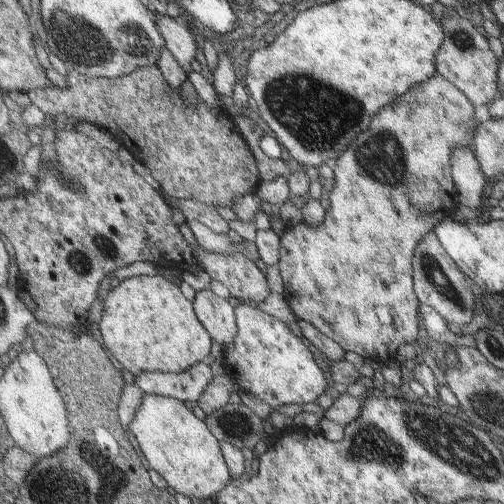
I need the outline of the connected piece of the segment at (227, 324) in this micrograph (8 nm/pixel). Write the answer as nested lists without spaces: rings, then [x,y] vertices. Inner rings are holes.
[[[209,289],[197,291],[193,298],[193,309],[213,342],[221,347],[232,343],[237,335],[236,316],[233,316],[233,308],[227,299],[217,298]]]

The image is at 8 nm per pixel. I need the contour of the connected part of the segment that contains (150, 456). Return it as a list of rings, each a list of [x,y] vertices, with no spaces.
[[[143,395],[140,407],[137,409],[133,420],[128,424],[137,440],[141,454],[147,460],[147,466],[159,472],[161,478],[171,486],[175,492],[180,492],[183,496],[189,498],[198,498],[200,501],[210,498],[215,492],[218,494],[227,485],[229,474],[227,474],[227,465],[223,462],[221,449],[217,446],[217,440],[207,430],[203,421],[200,421],[191,413],[188,405],[172,399],[171,397],[162,397],[159,395]]]

